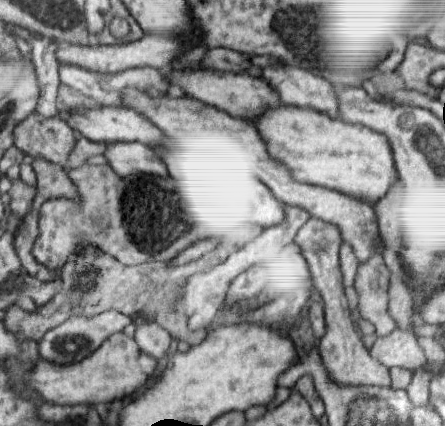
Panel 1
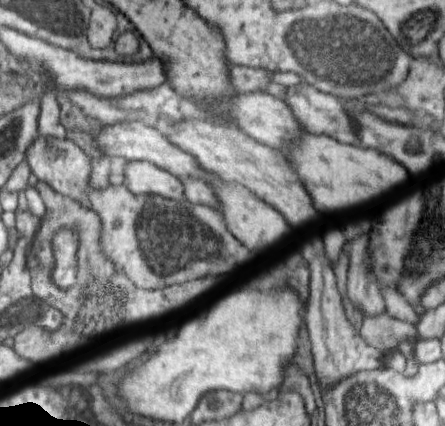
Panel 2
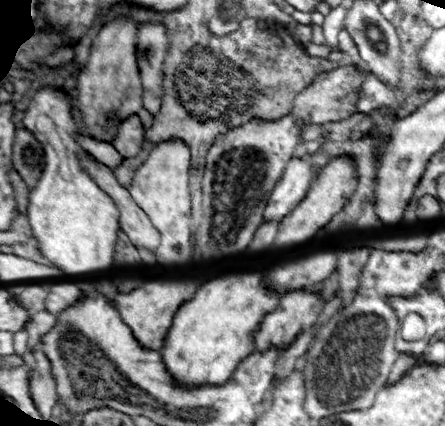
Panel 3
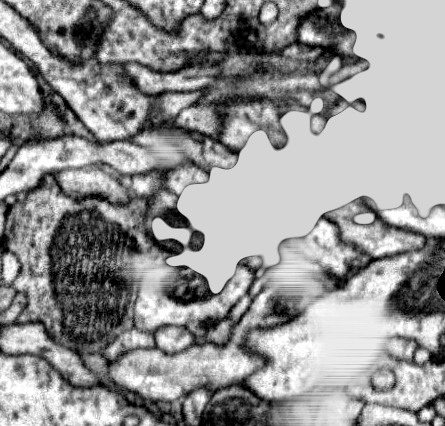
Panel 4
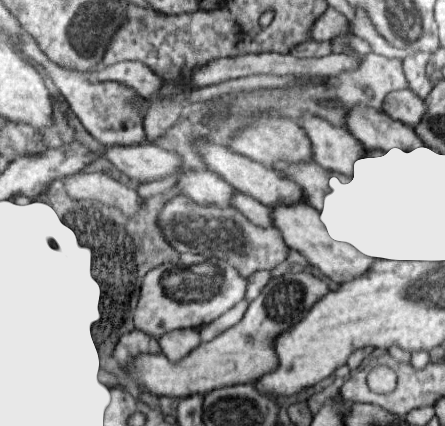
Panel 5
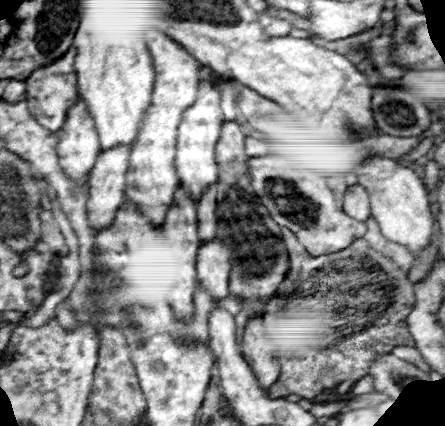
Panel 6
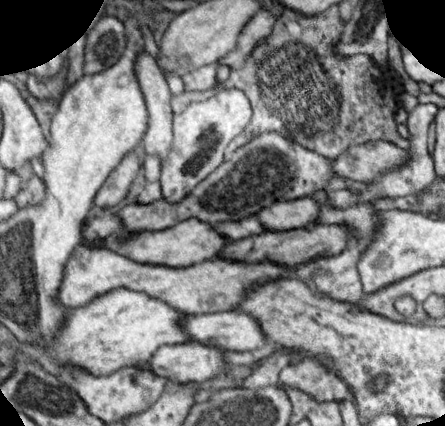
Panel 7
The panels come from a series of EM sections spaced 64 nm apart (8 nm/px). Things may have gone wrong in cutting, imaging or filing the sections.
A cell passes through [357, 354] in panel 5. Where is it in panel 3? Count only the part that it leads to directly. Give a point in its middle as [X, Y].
[62, 295]

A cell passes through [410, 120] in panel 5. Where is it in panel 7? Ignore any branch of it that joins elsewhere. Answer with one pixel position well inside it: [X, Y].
[125, 392]

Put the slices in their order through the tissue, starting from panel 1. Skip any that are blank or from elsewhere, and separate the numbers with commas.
1, 2, 3, 7, 6, 4, 5

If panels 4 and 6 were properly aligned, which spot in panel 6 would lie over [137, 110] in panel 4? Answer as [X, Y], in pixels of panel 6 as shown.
[172, 337]

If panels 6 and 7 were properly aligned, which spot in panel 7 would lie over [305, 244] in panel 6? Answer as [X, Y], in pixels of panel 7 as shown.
[245, 128]

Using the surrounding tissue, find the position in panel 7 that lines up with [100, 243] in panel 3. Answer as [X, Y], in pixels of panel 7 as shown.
[116, 147]

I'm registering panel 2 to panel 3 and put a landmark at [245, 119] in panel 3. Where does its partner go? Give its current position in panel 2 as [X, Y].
[119, 255]

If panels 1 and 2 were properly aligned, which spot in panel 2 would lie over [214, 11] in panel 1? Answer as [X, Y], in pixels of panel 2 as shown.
[220, 25]

